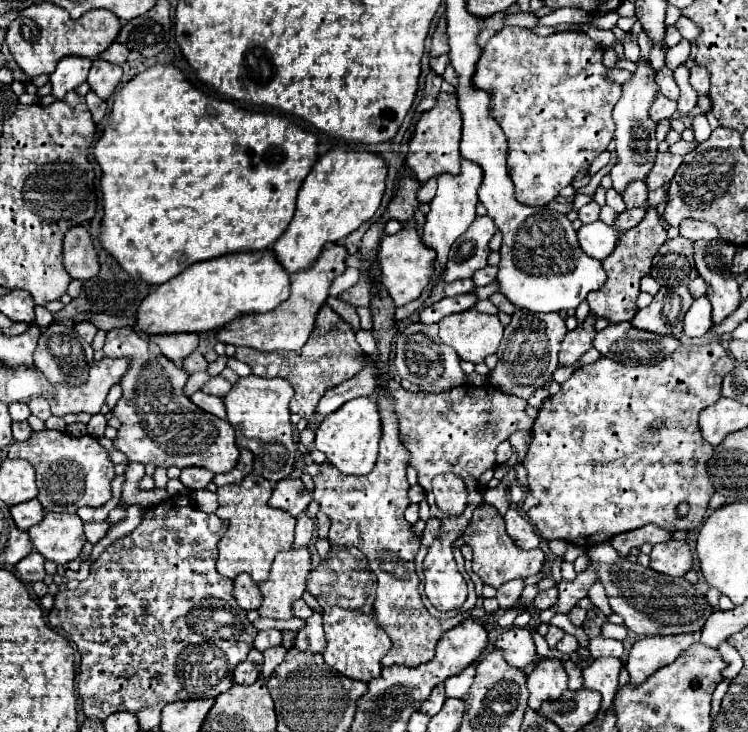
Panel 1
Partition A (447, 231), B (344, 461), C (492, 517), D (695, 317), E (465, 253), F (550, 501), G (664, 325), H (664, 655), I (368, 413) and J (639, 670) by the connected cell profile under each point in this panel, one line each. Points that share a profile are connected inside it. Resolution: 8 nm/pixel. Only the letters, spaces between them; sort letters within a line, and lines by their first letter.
A
B I
C
D
E
F
G
H J

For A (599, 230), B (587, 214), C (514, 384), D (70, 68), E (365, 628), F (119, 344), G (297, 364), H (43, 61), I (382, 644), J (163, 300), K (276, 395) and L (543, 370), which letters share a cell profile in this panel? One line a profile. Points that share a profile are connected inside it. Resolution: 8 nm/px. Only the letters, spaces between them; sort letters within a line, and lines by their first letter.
A
B
C L
D
E I
F
G
H
J
K

